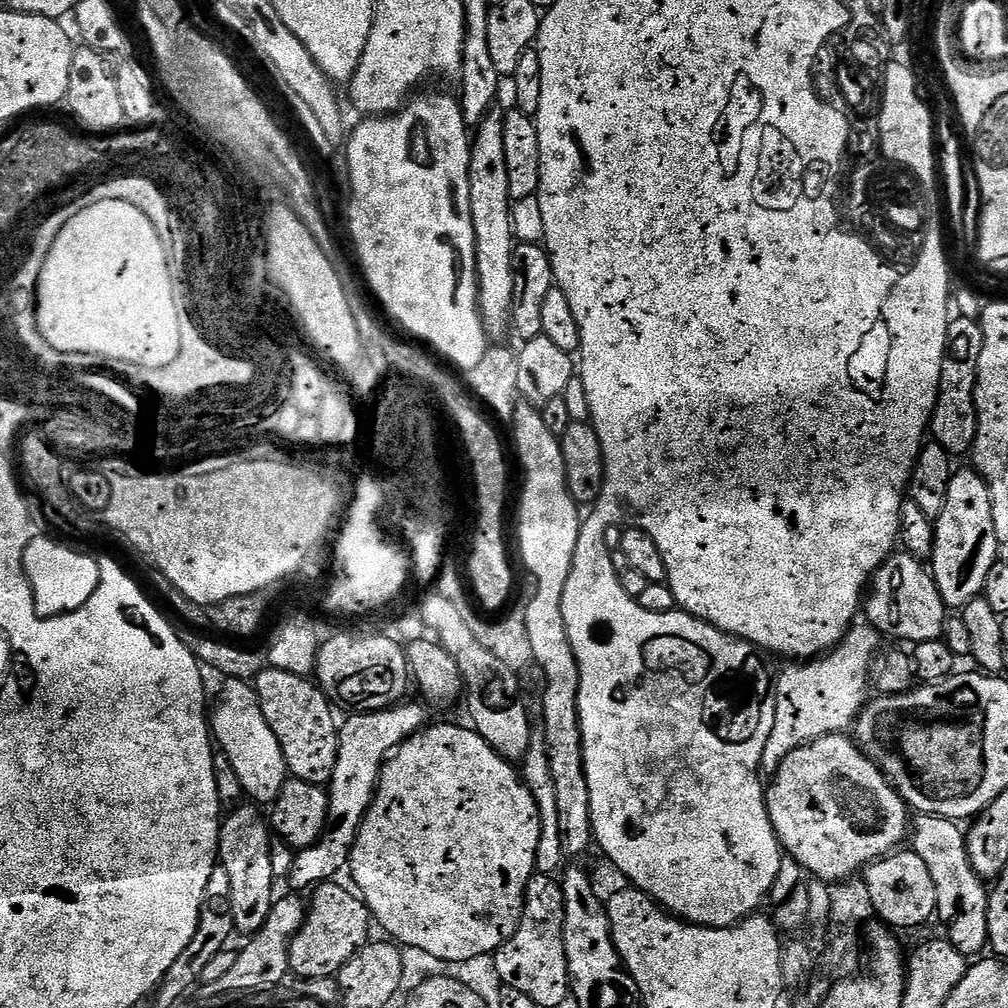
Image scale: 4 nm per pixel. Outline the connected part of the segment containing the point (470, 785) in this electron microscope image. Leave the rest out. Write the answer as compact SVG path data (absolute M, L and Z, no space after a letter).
M436 724L425 727L408 737L384 762L380 770L380 781L376 787L376 796L364 816L358 838L352 847L350 873L355 891L362 897L373 921L384 927L385 937L391 938L397 945L418 947L434 954L436 958L450 962L466 962L479 955L493 955L509 938L516 933L518 922L524 909L526 886L536 872L536 855L540 838L539 808L535 804L531 790L524 783L521 773L509 761L505 760L481 738L471 727L459 728L456 724Z

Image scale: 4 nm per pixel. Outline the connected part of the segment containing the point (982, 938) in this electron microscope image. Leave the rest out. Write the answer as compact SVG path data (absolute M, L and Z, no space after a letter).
M917 815L912 824L912 850L926 863L934 880L937 917L947 926L946 938L969 958L981 955L987 949L989 936L988 897L985 881L969 862L967 835L955 821L941 816Z

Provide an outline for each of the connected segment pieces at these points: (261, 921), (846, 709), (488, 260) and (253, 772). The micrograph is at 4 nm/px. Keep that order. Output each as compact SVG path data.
M242 804L235 807L220 827L218 860L230 879L231 914L234 916L236 932L246 938L256 934L265 925L270 910L276 901L272 872L272 832L265 817L255 805Z
M857 622L831 652L807 662L792 662L777 675L774 725L763 750L761 773L772 777L786 756L823 736L844 734L855 725L870 699L870 681L881 651L882 633L867 622Z
M494 106L486 114L479 128L475 129L470 143L470 218L474 226L476 243L476 278L480 318L484 322L489 337L496 338L510 328L512 299L516 293L514 286L514 254L517 239L512 231L513 200L510 198L510 181L506 171L506 149L502 130L505 109Z
M225 679L223 683L224 689L221 690L220 697L217 698L216 704L214 700L214 707L210 712L210 731L214 737L215 743L218 745L219 751L228 759L230 766L234 766L234 770L238 774L238 782L242 782L242 786L244 787L245 797L247 797L249 801L255 802L257 805L263 806L262 804L266 804L266 806L272 806L279 797L283 784L290 779L290 773L286 766L286 758L282 754L282 746L278 746L278 738L274 738L274 730L270 730L270 722L266 722L266 714L262 714L262 706L260 705L260 699L258 698L255 687L246 680Z

